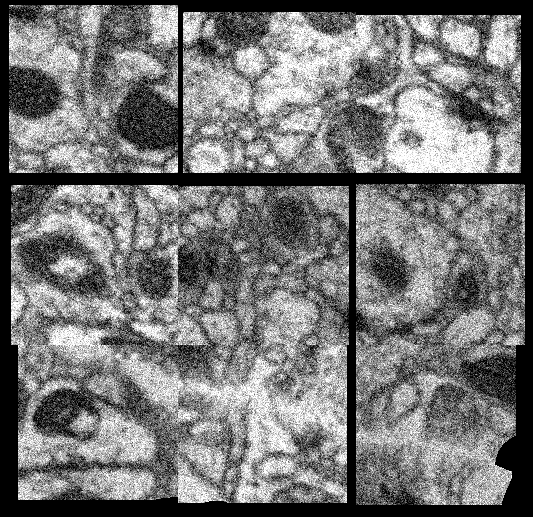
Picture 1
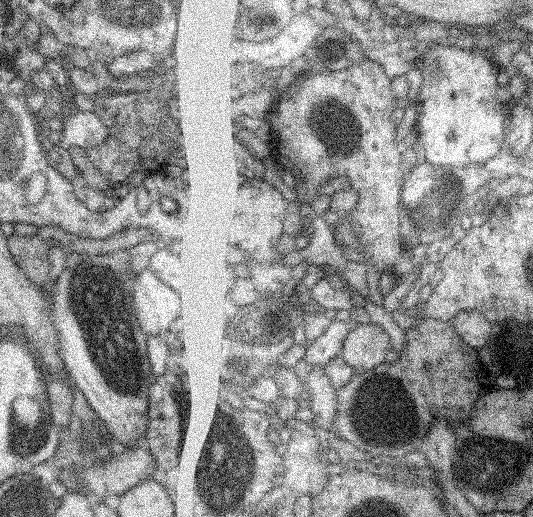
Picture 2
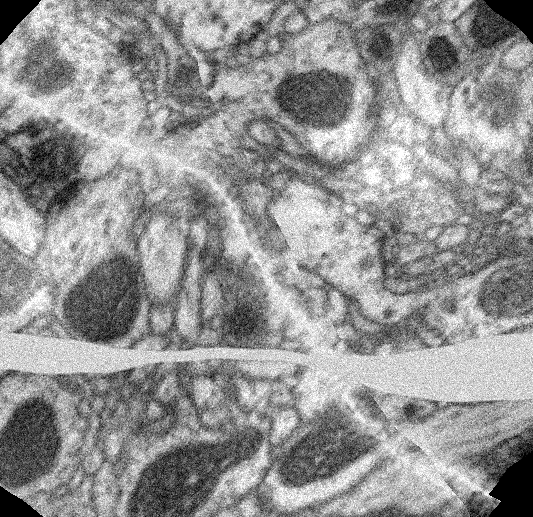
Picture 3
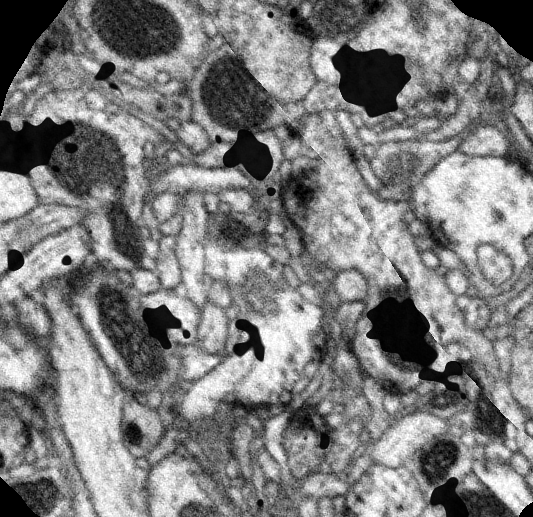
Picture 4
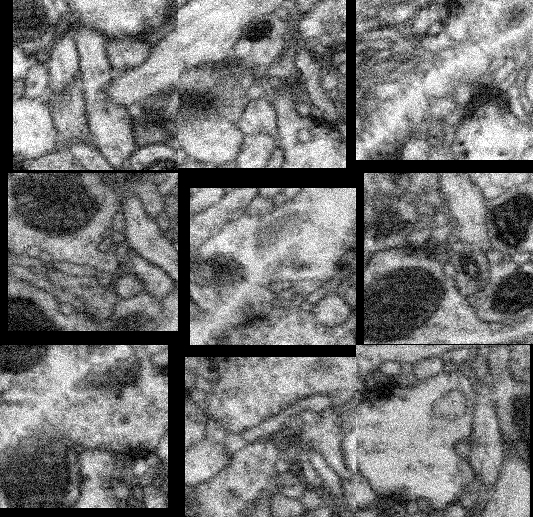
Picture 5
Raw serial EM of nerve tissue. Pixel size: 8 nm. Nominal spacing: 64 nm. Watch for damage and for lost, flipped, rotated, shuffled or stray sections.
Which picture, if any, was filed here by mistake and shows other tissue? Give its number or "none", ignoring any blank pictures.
none

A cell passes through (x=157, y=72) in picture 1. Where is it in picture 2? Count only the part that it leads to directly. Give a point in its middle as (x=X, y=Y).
(x=440, y=448)

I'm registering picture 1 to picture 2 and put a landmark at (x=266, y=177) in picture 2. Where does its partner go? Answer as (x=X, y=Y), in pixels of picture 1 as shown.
(x=325, y=318)

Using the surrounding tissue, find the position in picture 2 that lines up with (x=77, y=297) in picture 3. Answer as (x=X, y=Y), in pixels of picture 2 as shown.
(x=410, y=422)

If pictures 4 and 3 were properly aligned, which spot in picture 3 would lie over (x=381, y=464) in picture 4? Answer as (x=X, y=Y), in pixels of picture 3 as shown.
(x=448, y=122)

